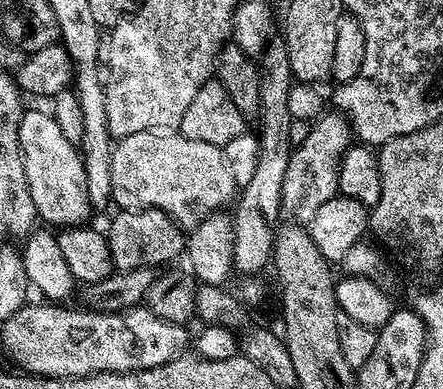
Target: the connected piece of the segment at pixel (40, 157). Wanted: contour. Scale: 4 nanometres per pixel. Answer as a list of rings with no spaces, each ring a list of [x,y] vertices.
[[[27,110],[18,126],[18,140],[24,161],[24,173],[28,177],[28,189],[43,224],[58,229],[85,224],[92,214],[86,170],[79,148],[64,137],[53,114],[46,111]]]

